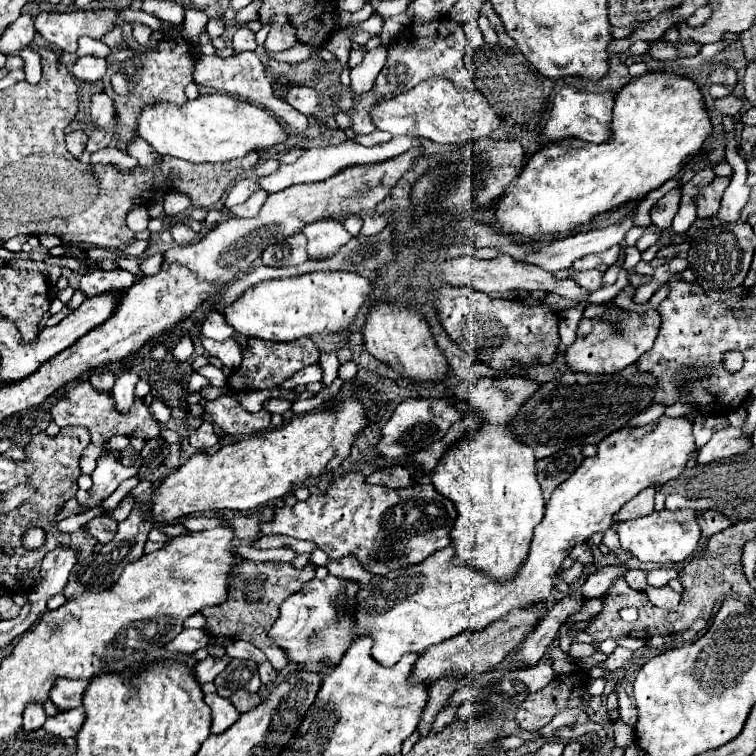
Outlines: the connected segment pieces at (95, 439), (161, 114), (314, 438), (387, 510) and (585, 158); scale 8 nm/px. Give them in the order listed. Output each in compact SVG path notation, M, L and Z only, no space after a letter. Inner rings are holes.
M88 381L78 383L76 387L68 389L64 399L60 399L58 403L54 403L50 407L50 417L54 419L59 427L63 426L80 426L86 427L90 431L90 445L84 449L82 457L80 457L80 471L82 475L92 475L92 471L96 469L96 461L104 455L108 455L108 441L114 435L126 435L126 437L140 437L144 441L150 441L154 437L160 435L162 427L160 423L152 417L150 409L144 405L142 399L136 399L134 405L130 407L128 413L120 413L114 405L114 399L110 393L98 391L94 389Z
M224 93L200 95L184 105L146 107L138 119L138 135L160 155L178 157L192 163L222 163L244 157L250 151L270 151L288 139L286 129L262 107Z
M352 397L340 403L340 409L294 417L278 429L260 433L260 437L252 435L238 443L224 445L214 455L196 453L156 487L148 501L150 517L160 525L214 509L256 511L260 505L292 493L292 487L308 477L318 477L332 457L338 459L340 465L340 461L350 453L354 437L366 427L366 423L362 401Z
M348 473L334 481L326 493L310 495L294 507L274 507L272 521L260 523L262 535L288 535L312 541L330 559L354 555L372 575L416 565L450 545L448 531L456 521L452 501L434 491L434 485L414 485L408 489L388 489L368 485L362 473Z
M660 71L634 77L616 95L612 139L600 145L568 139L538 151L502 195L494 225L508 235L522 237L572 231L598 213L662 187L686 161L702 153L710 133L710 115L694 81Z

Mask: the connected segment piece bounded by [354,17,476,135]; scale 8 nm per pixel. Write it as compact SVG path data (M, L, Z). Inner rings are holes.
M446 17L434 19L430 23L420 23L420 29L412 29L412 33L403 33L398 40L390 45L390 52L386 65L382 67L380 75L376 77L374 89L366 95L366 107L356 107L356 135L368 135L374 131L372 119L370 119L370 107L378 105L384 99L392 99L400 93L406 93L408 89L416 87L418 83L430 79L430 77L444 77L452 81L456 87L464 89L476 89L474 79L464 67L464 49L466 49L466 37L460 23L452 23Z

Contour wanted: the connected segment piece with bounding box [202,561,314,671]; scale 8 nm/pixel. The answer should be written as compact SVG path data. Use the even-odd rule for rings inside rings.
M244 561L238 567L232 567L232 575L228 575L228 599L222 605L202 609L206 617L204 631L210 637L226 637L226 639L242 639L256 645L266 659L272 663L276 671L286 667L286 653L272 643L268 637L270 627L278 619L278 607L286 597L300 591L306 581L314 577L314 565L306 565L304 569L296 569L292 563L254 563Z

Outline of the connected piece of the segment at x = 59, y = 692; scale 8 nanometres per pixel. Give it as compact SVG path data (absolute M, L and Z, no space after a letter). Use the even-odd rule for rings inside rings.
M58 677L50 689L50 701L60 709L60 711L68 711L74 707L82 705L82 697L84 697L84 689L88 683L84 681L72 681L72 679L64 679Z

